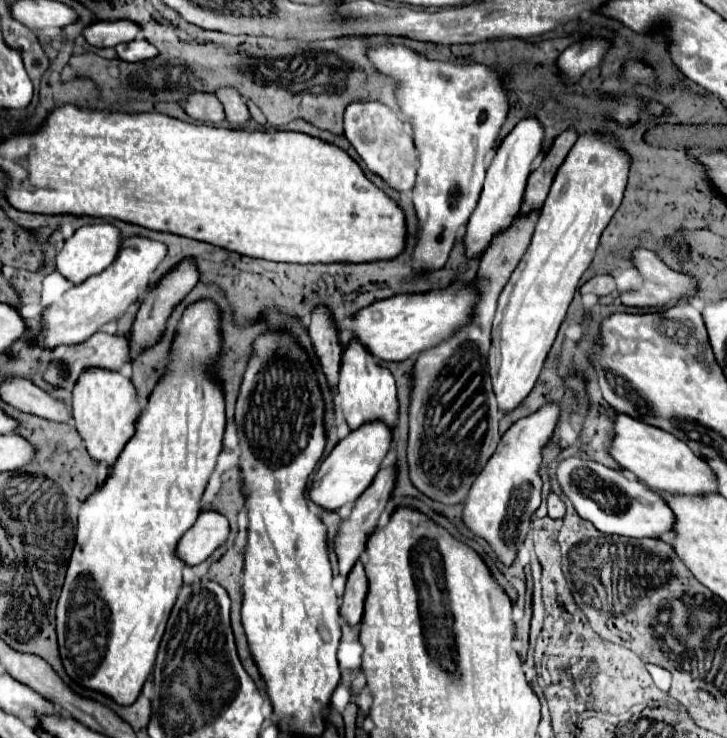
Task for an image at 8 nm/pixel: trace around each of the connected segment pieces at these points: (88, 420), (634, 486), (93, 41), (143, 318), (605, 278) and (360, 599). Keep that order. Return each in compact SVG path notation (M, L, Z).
M103 368L85 370L73 388L73 418L75 428L81 434L89 456L105 464L109 470L117 462L125 444L135 432L135 422L141 414L141 406L135 400L135 388L123 372L109 372Z
M565 458L557 466L557 482L563 494L571 500L577 514L583 520L589 520L603 534L627 538L653 538L673 528L673 512L659 494L651 492L639 480L625 478L599 462Z
M101 20L95 22L91 26L87 26L81 36L85 38L87 44L95 46L95 48L109 48L109 46L117 46L121 42L131 42L135 38L141 36L141 28L129 20Z
M183 260L183 262L179 262L179 264L165 276L165 280L161 280L161 282L147 294L147 298L145 298L145 302L143 302L143 306L141 306L137 318L135 318L135 322L133 322L133 326L131 326L131 338L129 338L131 348L143 352L143 350L155 346L155 344L163 338L165 328L167 328L167 320L169 320L171 312L173 312L173 310L183 302L183 298L193 290L193 286L197 284L197 280L199 280L199 274L197 274L195 264L193 264L191 260Z
M603 274L603 276L597 276L597 280L587 280L581 288L579 288L581 294L595 294L595 296L607 296L607 294L613 294L615 292L615 280L609 276L609 274Z
M361 560L355 562L347 584L345 584L345 594L343 594L343 606L341 606L341 616L351 624L357 626L363 616L363 606L365 606L365 592L369 590L367 586L367 576Z

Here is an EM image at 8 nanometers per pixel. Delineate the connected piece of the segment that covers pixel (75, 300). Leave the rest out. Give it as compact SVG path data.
M139 236L123 240L119 256L109 268L105 268L105 272L91 276L79 286L71 286L59 302L47 306L47 312L43 314L43 320L41 320L43 342L35 340L37 346L51 350L57 346L83 342L89 336L93 336L101 326L105 326L109 320L125 314L127 308L135 304L139 294L147 288L149 276L165 258L165 254L167 254L167 248L161 242L153 242L149 238L139 238Z

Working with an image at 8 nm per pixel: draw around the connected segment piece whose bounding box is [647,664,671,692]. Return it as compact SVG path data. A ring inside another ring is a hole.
M649 664L647 666L647 670L649 670L649 674L651 674L651 678L653 678L653 682L661 688L661 690L669 690L669 684L671 684L671 674L667 672L667 670L663 670L663 668L659 668L659 666L653 666L653 664Z

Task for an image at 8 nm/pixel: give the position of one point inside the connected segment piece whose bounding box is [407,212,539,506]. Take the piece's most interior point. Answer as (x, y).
(453, 419)

